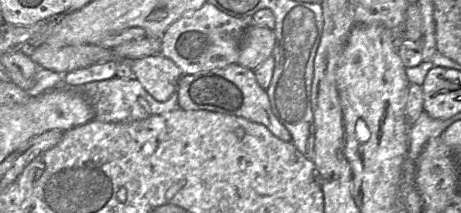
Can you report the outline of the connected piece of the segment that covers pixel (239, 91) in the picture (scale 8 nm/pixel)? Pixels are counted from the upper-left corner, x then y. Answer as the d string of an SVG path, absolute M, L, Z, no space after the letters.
M238 63L223 68L182 74L177 84L177 106L183 110L207 110L234 115L264 125L282 141L291 141L289 131L272 113L266 91L257 83L254 71Z

